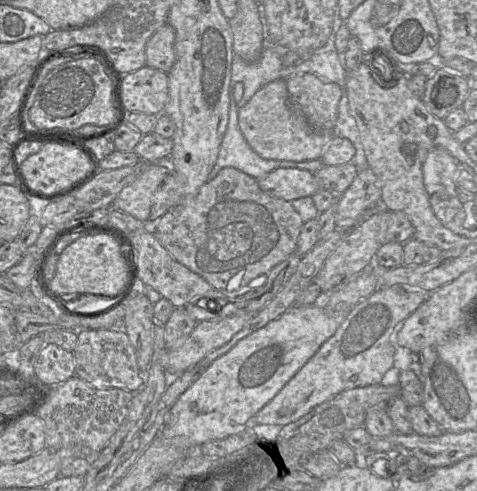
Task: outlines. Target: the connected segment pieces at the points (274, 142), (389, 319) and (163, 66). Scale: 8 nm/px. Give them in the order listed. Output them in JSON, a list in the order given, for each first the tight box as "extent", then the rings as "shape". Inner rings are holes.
[{"extent":[238,79,333,162],"shape":[[[277,79],[258,90],[240,108],[238,122],[250,147],[268,160],[303,162],[320,159],[333,138],[333,133],[316,131],[305,116],[292,106],[284,79]]]},{"extent":[253,288,426,426],"shape":[[[379,288],[359,302],[335,334],[256,414],[253,422],[285,426],[344,390],[380,384],[394,363],[395,334],[399,326],[426,300],[426,293],[419,289],[400,293],[398,288]]]},{"extent":[146,23,175,73],"shape":[[[166,23],[147,41],[146,65],[168,73],[175,62],[175,30]]]}]

